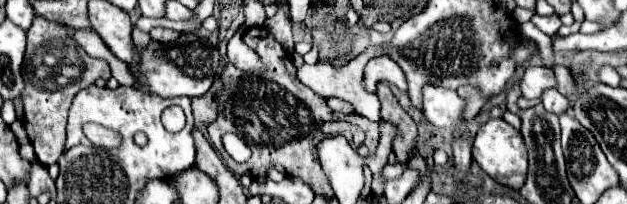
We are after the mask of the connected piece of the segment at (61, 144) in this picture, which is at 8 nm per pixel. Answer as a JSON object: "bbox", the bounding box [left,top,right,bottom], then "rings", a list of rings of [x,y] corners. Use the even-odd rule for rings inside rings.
{"bbox":[21,17,111,165],"rings":[[[35,17],[27,31],[27,51],[21,65],[25,89],[21,93],[25,105],[25,131],[39,163],[53,165],[65,149],[65,125],[73,97],[95,83],[99,77],[111,77],[109,65],[103,59],[89,57],[81,45],[69,37],[67,27],[45,17]]]}

